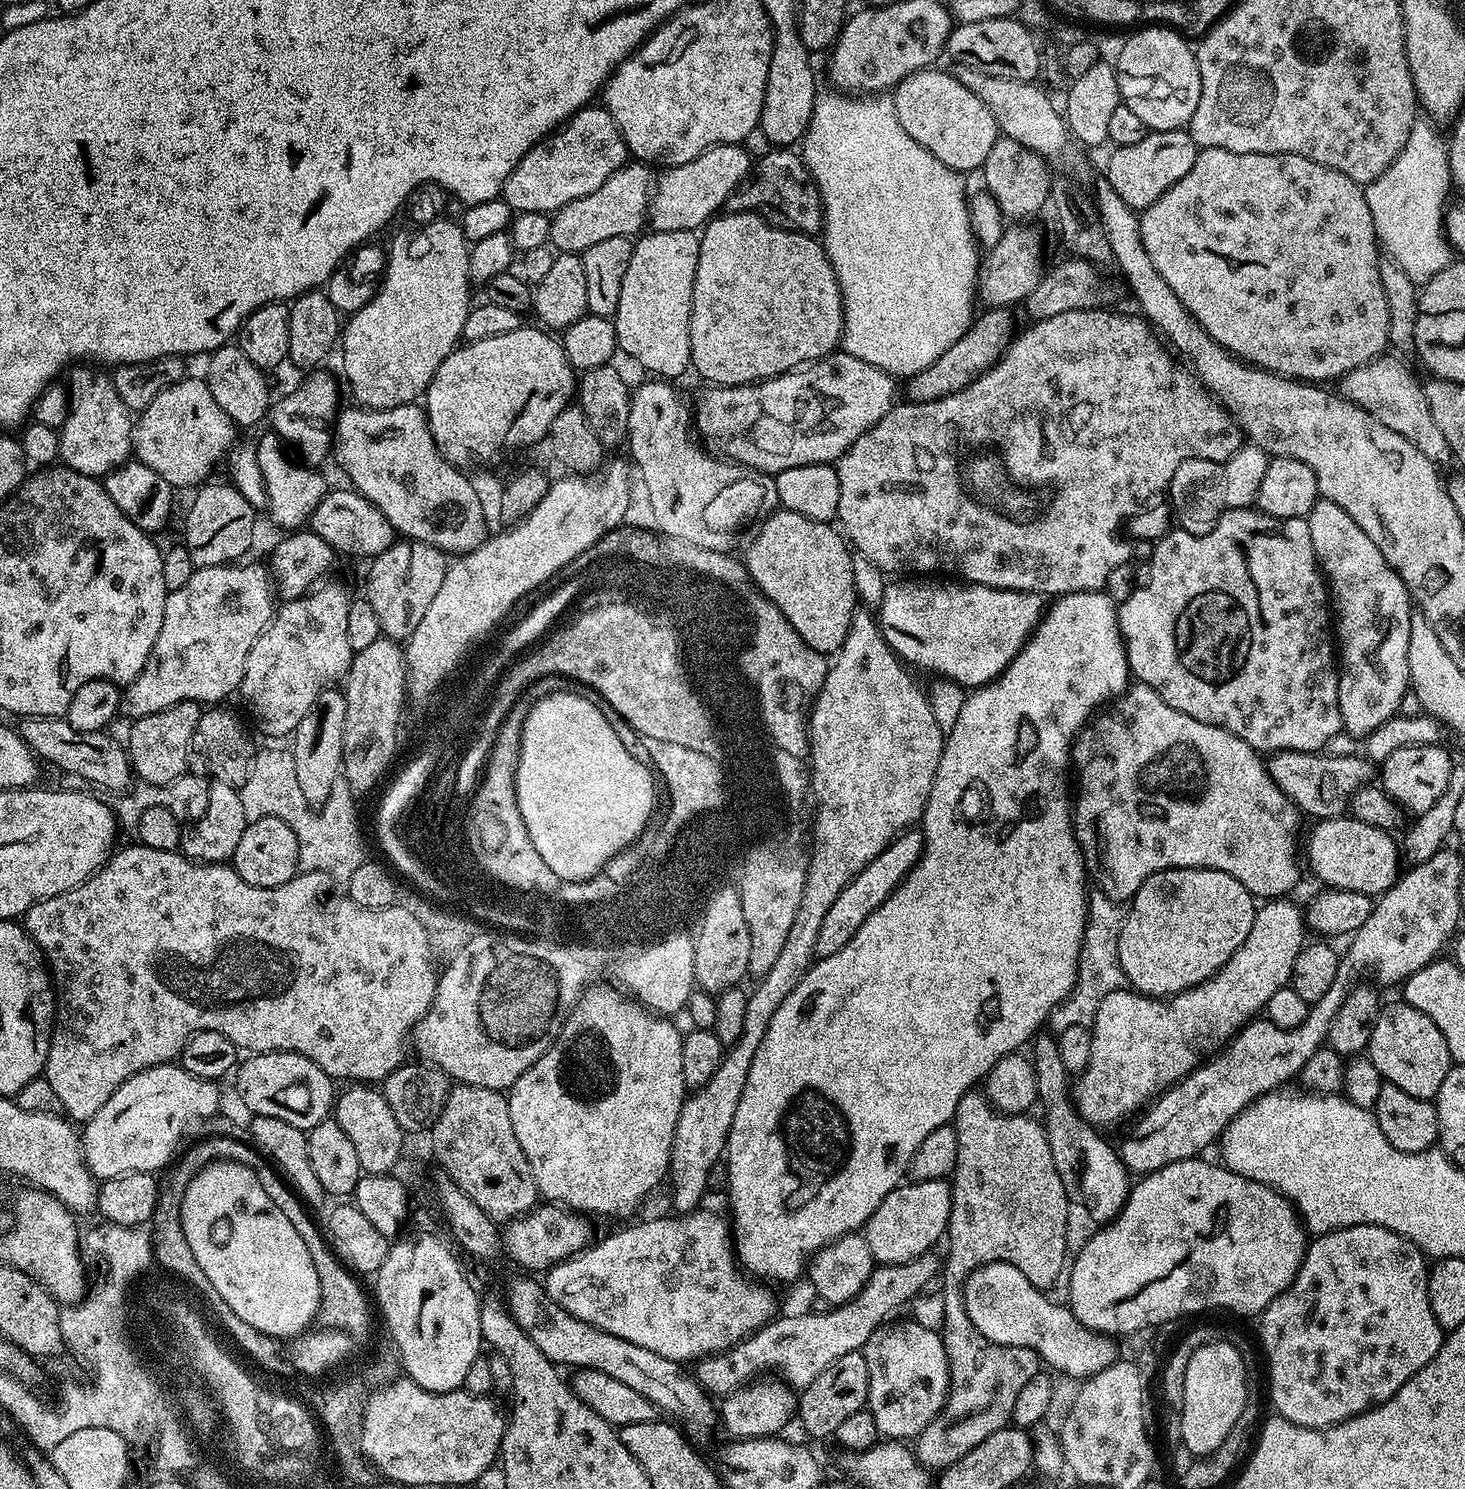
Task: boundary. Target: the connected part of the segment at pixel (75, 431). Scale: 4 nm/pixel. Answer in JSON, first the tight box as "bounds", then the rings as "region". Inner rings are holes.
{"bounds":[58,366,134,478],"region":[[[76,366],[71,369],[70,375],[72,377],[66,380],[70,393],[68,417],[58,430],[60,460],[63,467],[73,468],[75,472],[87,476],[103,478],[121,464],[127,464],[133,455],[134,420],[122,398],[118,398],[118,390],[114,390],[114,382],[107,371],[96,366]]]}

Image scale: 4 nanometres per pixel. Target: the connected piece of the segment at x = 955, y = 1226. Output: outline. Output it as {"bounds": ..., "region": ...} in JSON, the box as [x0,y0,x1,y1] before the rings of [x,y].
{"bounds":[914,1091,1070,1470],"region":[[[983,1091],[967,1092],[956,1107],[954,1127],[958,1138],[958,1162],[952,1171],[952,1213],[946,1233],[948,1260],[942,1264],[942,1295],[944,1298],[944,1349],[948,1359],[948,1398],[944,1409],[922,1430],[914,1440],[916,1459],[929,1470],[949,1468],[962,1454],[970,1454],[978,1442],[986,1442],[990,1434],[999,1428],[1009,1427],[1014,1404],[1026,1382],[1041,1371],[1042,1361],[1032,1348],[1002,1346],[990,1342],[970,1322],[964,1301],[964,1283],[974,1269],[983,1264],[1013,1264],[1018,1270],[1027,1272],[1041,1289],[1048,1287],[1061,1276],[1066,1268],[1064,1255],[1068,1252],[1068,1207],[1070,1201],[1054,1170],[1054,1154],[1048,1145],[1048,1135],[1039,1119],[1031,1120],[1028,1114],[1011,1116],[993,1108]]]}

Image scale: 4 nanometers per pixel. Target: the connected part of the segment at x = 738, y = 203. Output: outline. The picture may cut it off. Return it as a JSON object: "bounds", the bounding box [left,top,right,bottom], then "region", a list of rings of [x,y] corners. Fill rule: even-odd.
{"bounds":[727,146,824,237],"region":[[[776,146],[757,159],[754,164],[754,175],[743,186],[732,193],[727,201],[728,212],[750,212],[760,210],[765,204],[773,208],[780,216],[785,216],[787,223],[797,232],[808,236],[819,237],[824,226],[824,207],[818,194],[818,186],[804,165],[804,157],[799,151],[788,146]]]}

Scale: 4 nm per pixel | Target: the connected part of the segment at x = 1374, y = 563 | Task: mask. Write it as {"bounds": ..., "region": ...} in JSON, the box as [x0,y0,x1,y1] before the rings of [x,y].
{"bounds":[1306,498,1414,738],"region":[[[1323,498],[1317,499],[1306,519],[1310,526],[1310,542],[1314,542],[1316,563],[1320,566],[1321,573],[1326,581],[1326,587],[1330,593],[1330,612],[1334,617],[1334,636],[1338,641],[1338,675],[1340,677],[1338,682],[1338,706],[1344,723],[1343,731],[1345,733],[1349,732],[1350,735],[1357,736],[1357,738],[1363,738],[1369,736],[1374,730],[1378,730],[1378,726],[1382,726],[1382,722],[1392,719],[1399,713],[1402,698],[1410,690],[1408,651],[1410,650],[1410,622],[1414,615],[1414,601],[1408,595],[1408,587],[1402,582],[1402,578],[1398,578],[1398,574],[1386,562],[1382,550],[1378,550],[1378,546],[1374,546],[1374,542],[1370,542],[1370,538],[1366,538],[1362,526],[1358,526],[1358,522],[1354,522],[1354,518],[1350,518],[1350,514],[1346,514],[1346,510],[1342,510],[1342,506],[1334,506],[1334,502]]]}

